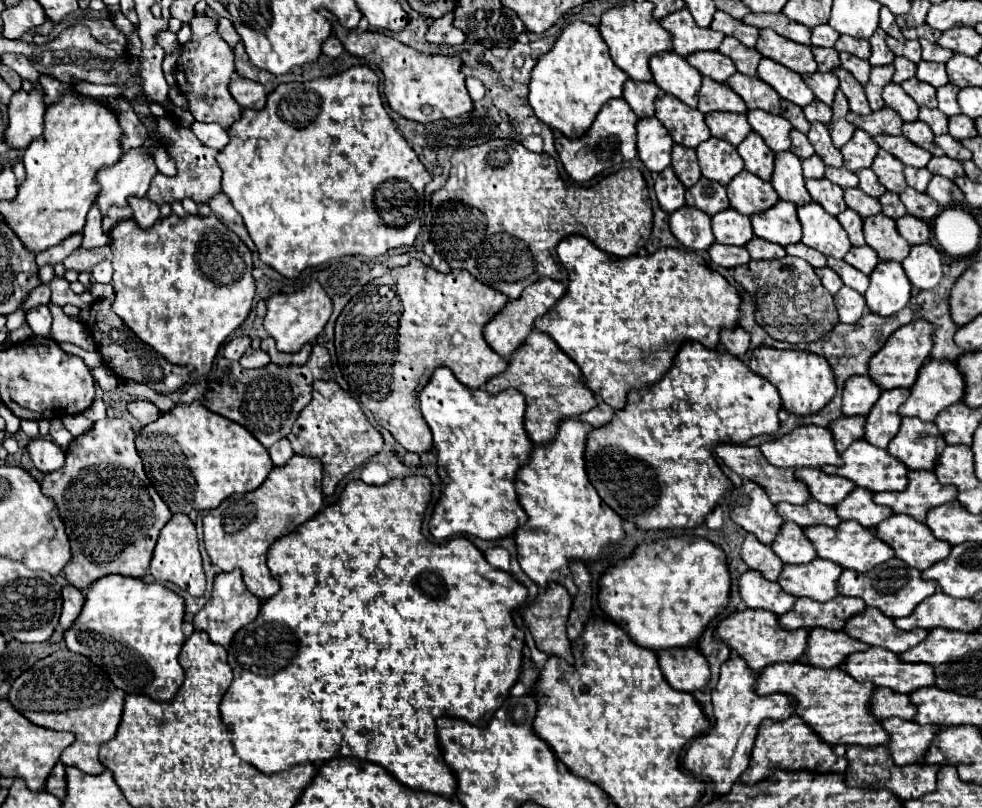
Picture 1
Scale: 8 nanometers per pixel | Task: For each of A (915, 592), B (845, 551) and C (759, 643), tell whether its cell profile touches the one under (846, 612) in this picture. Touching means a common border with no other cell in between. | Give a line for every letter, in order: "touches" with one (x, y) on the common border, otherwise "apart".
A: touches (854, 596)
B: apart
C: touches (788, 629)

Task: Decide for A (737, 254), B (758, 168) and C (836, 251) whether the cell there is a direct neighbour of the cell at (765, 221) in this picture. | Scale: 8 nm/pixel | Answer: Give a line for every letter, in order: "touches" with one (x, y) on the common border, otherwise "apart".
A: apart
B: apart
C: touches (799, 222)

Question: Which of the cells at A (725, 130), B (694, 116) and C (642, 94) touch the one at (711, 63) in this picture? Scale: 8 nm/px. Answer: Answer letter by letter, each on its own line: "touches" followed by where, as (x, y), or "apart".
A: apart
B: apart
C: apart

